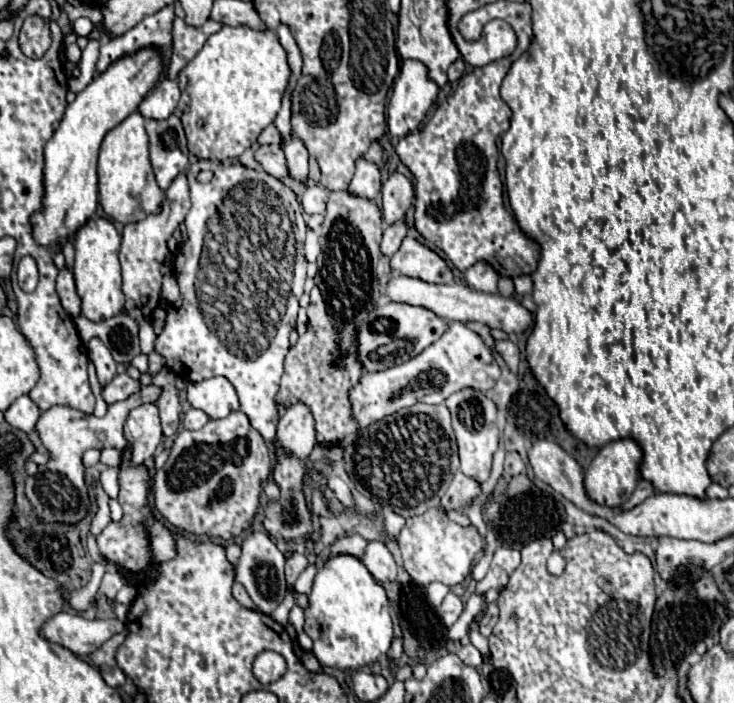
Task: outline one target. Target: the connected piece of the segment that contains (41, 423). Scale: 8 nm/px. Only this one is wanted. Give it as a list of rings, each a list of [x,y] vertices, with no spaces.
[[[150,384],[142,388],[138,394],[130,396],[124,402],[108,406],[108,412],[104,418],[88,416],[78,410],[66,408],[66,406],[52,406],[50,410],[40,414],[40,420],[36,424],[36,430],[40,434],[40,440],[44,448],[48,450],[48,462],[38,466],[38,472],[26,480],[24,494],[34,510],[34,514],[42,522],[60,522],[60,524],[78,524],[82,518],[90,512],[90,496],[88,496],[88,474],[86,466],[82,462],[82,454],[88,450],[88,446],[114,446],[123,450],[126,439],[123,433],[124,420],[128,412],[144,402],[158,402],[162,394],[162,388]]]

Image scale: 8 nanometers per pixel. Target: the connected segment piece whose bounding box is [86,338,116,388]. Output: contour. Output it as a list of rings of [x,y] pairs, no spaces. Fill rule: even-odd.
[[[92,338],[86,348],[88,348],[88,358],[96,366],[100,388],[104,388],[116,376],[116,362],[114,362],[110,350],[98,338]]]

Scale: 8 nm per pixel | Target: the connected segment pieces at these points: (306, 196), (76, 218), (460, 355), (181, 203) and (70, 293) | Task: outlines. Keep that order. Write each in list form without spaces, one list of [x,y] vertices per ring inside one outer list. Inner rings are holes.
[[[310,184],[302,192],[302,208],[306,214],[322,214],[326,210],[330,192],[320,184]]]
[[[140,50],[114,62],[104,74],[96,76],[72,104],[68,104],[60,126],[44,148],[44,194],[42,208],[30,216],[32,236],[38,244],[56,252],[78,228],[94,216],[98,206],[98,178],[96,160],[102,138],[108,130],[118,126],[126,116],[136,112],[142,98],[154,88],[162,72],[162,58],[156,50]]]
[[[448,322],[448,330],[442,334],[442,338],[430,344],[430,348],[424,348],[418,356],[414,356],[414,360],[408,360],[406,364],[388,368],[384,372],[362,374],[358,384],[350,388],[352,416],[360,428],[368,428],[384,416],[394,414],[396,410],[416,404],[418,398],[420,402],[426,402],[430,406],[446,406],[445,400],[450,394],[462,388],[486,392],[496,384],[498,378],[500,368],[484,340],[472,330],[468,330],[462,322]],[[416,380],[420,380],[418,388],[414,388]]]
[[[186,172],[178,174],[170,188],[164,194],[164,202],[160,206],[158,214],[150,214],[140,222],[126,224],[122,232],[122,248],[120,248],[120,264],[122,264],[122,292],[126,296],[126,312],[136,318],[140,324],[140,348],[142,354],[150,354],[154,350],[154,330],[150,326],[150,314],[156,308],[160,300],[160,284],[162,284],[162,262],[166,258],[168,240],[172,238],[174,230],[180,222],[184,222],[186,214],[190,210],[190,190],[188,190],[188,178]]]
[[[62,270],[62,272],[58,274],[56,292],[58,292],[58,296],[60,296],[62,308],[76,318],[76,316],[80,314],[80,298],[78,298],[78,294],[76,294],[76,286],[74,286],[72,272]]]

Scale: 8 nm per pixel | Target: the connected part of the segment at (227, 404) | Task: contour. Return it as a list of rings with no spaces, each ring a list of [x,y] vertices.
[[[210,378],[204,382],[188,384],[188,402],[206,412],[208,418],[226,418],[230,412],[238,410],[238,396],[234,386],[222,378]]]

